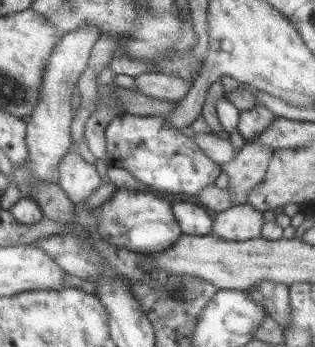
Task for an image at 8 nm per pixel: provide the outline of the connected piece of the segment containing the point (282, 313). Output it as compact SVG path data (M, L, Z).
M260 280L255 287L264 296L263 307L266 314L274 320L283 330L287 325L289 317L289 292L284 284L270 282L270 280Z

